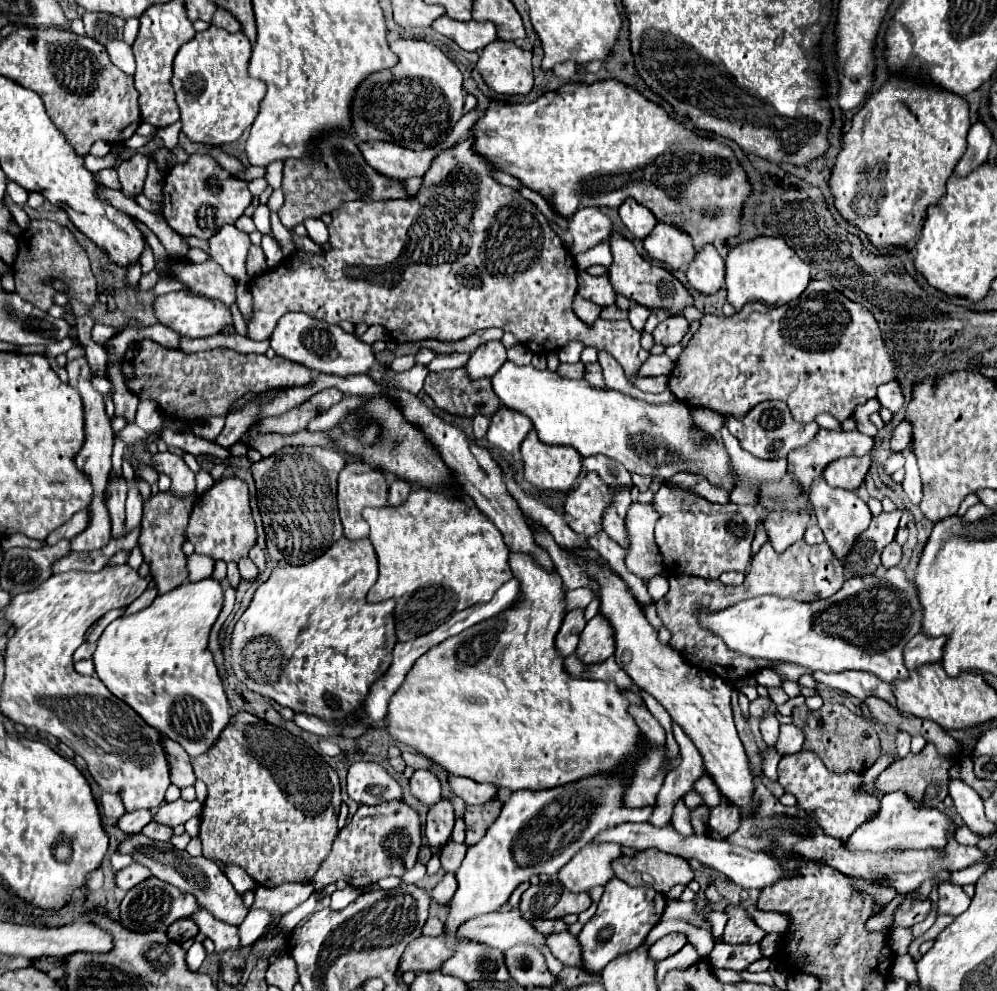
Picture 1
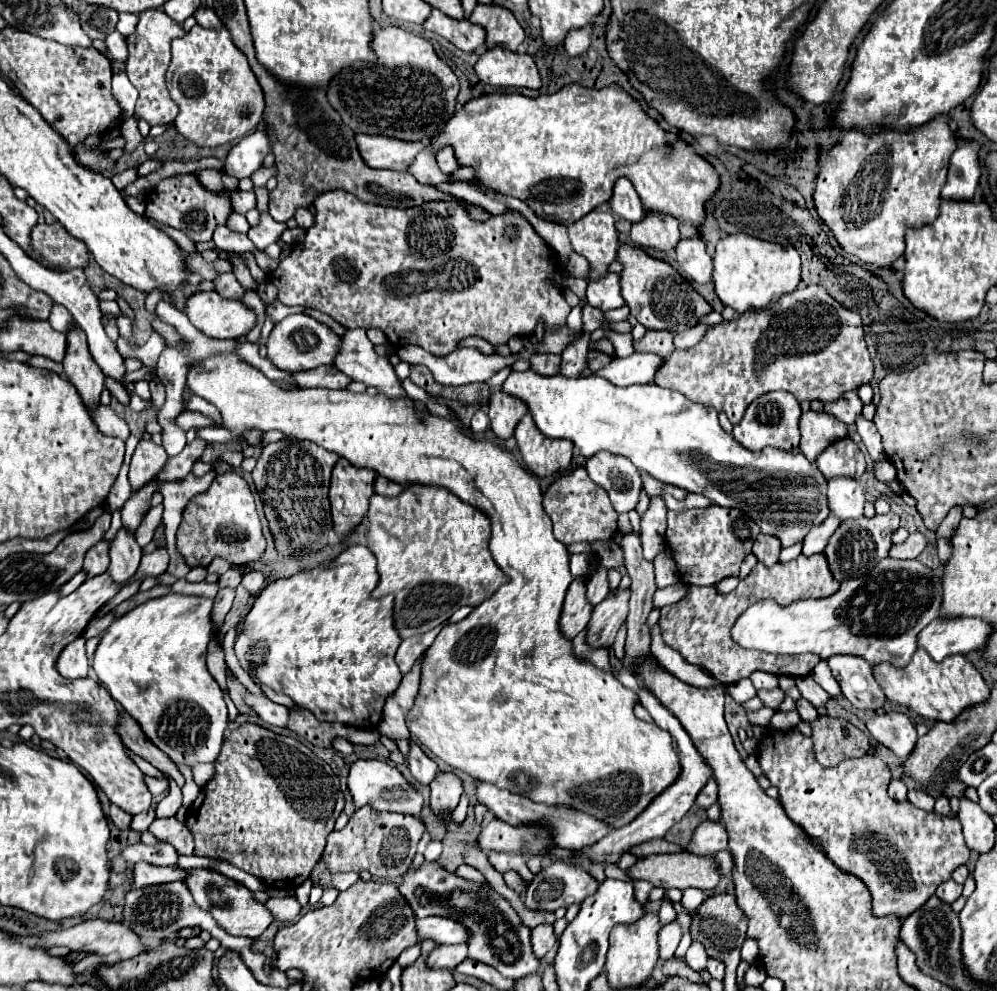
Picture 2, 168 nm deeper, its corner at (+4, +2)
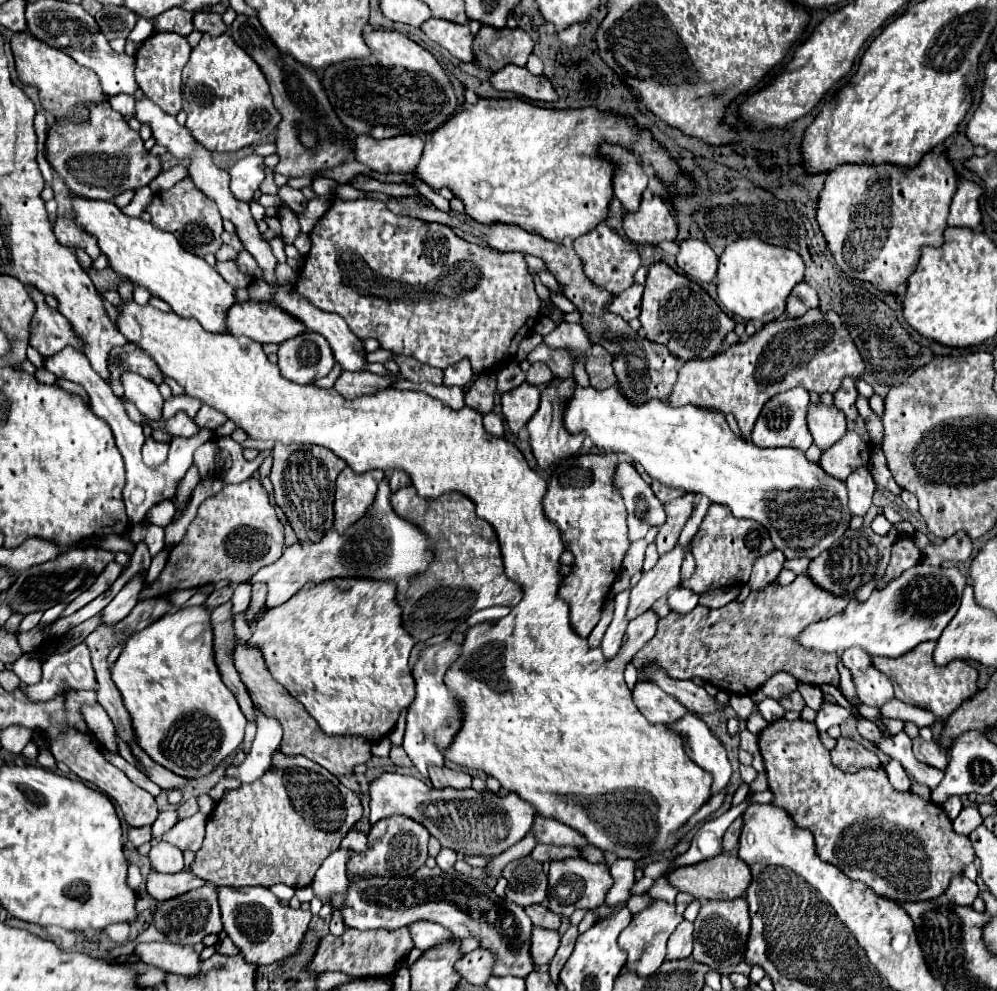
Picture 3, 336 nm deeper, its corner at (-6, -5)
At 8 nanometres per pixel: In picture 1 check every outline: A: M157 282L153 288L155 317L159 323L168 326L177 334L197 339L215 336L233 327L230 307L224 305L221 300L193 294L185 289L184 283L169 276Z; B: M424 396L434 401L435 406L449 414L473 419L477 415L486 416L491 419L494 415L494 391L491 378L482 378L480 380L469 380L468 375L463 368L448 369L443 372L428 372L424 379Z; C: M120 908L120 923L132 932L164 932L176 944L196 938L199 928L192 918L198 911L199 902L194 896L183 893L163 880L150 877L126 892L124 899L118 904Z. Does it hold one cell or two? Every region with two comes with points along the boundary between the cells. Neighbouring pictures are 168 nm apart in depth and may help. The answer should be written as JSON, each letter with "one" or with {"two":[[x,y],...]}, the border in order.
{"A":{"two":[[185,290],[170,291],[155,297]]},"B":"one","C":{"two":[[191,918],[175,921],[167,928],[167,932]]}}

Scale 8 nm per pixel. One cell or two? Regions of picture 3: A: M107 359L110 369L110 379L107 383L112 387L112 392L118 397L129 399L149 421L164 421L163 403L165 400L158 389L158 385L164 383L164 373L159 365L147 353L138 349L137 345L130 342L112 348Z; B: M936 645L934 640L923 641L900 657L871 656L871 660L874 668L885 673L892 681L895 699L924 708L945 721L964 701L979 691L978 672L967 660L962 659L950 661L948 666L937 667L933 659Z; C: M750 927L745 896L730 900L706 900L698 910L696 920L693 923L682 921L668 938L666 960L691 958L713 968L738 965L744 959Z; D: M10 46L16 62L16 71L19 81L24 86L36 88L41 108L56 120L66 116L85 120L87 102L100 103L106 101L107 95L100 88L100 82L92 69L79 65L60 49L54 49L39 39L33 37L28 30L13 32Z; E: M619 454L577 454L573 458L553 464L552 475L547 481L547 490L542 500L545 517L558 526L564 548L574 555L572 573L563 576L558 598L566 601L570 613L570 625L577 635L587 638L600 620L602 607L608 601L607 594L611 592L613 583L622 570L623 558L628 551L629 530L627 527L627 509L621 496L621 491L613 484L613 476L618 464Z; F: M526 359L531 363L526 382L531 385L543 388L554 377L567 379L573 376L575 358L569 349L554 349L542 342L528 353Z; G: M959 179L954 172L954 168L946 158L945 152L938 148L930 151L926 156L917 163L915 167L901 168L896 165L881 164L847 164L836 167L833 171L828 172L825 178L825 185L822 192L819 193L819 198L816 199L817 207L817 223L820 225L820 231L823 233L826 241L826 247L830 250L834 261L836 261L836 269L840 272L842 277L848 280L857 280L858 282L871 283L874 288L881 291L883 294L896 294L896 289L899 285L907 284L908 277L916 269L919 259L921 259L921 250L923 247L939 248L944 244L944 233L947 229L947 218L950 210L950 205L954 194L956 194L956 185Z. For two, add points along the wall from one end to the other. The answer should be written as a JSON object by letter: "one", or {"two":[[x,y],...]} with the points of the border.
{"A":{"two":[[157,385],[139,374],[127,371],[120,377],[123,396]]},"B":"one","C":{"two":[[693,923],[692,940],[691,957]]},"D":"one","E":"one","F":{"two":[[531,363],[536,361],[543,362],[555,376]]},"G":"one"}

